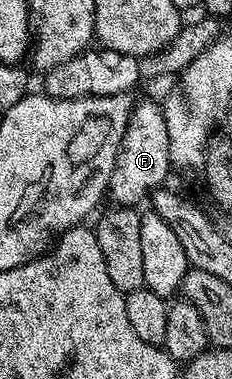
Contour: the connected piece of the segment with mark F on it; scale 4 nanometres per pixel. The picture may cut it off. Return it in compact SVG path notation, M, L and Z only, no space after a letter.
M157 100L143 101L134 106L131 110L131 118L125 127L125 135L121 139L121 147L117 151L117 163L113 167L113 175L107 184L107 193L112 197L115 205L130 205L139 207L150 198L156 189L164 184L167 176L173 173L171 164L171 152L169 151L169 127L165 125L163 106Z

